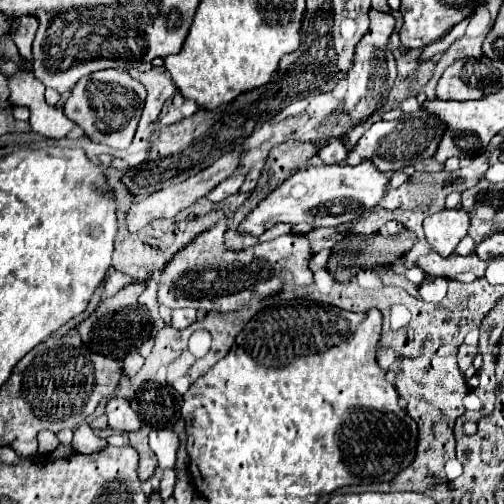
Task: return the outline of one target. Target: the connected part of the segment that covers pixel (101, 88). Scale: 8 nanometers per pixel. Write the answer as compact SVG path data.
M104 69L76 83L76 87L72 89L70 97L64 103L64 111L68 119L78 123L92 141L110 145L114 149L126 149L134 139L144 101L146 101L144 85L132 79L126 69Z

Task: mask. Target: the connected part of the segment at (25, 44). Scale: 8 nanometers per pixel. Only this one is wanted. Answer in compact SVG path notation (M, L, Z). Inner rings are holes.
M18 17L12 21L12 29L10 29L10 37L16 43L20 55L26 60L32 59L32 44L34 33L36 33L38 21L34 17Z

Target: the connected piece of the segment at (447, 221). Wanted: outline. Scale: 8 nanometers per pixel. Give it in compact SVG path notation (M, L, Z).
M442 209L424 221L424 235L436 253L450 255L466 235L468 225L470 217L464 209Z

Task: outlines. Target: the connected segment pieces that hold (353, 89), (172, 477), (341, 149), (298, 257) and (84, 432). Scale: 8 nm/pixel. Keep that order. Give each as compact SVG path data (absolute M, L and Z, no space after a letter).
M370 9L370 29L364 35L364 39L356 45L356 57L354 67L348 71L348 93L344 97L346 113L354 121L368 119L374 111L382 109L386 103L386 97L394 85L396 79L396 59L392 51L388 49L388 39L394 31L394 17L376 9Z
M164 469L162 481L160 481L160 495L162 499L168 499L173 495L173 490L176 482L176 473L172 469Z
M346 133L340 135L340 137L336 137L334 141L330 141L328 145L324 145L324 147L320 149L320 157L322 157L322 161L324 161L326 165L334 165L334 163L338 163L340 159L346 157L348 149L346 149L346 145L342 145L342 143L344 143L344 137L346 137Z
M222 217L216 225L200 233L190 245L186 245L182 251L178 251L162 269L160 281L158 281L158 303L166 305L170 309L204 309L204 311L236 311L240 305L246 305L250 299L256 297L268 297L280 293L288 283L310 285L312 283L312 271L308 269L308 259L312 257L308 239L302 235L282 235L268 243L258 243L242 251L230 251L224 245L224 233L228 229L228 217Z
M80 423L74 431L72 446L76 452L89 455L92 454L92 451L98 451L104 445L108 445L108 443L104 439L96 437L88 423Z

